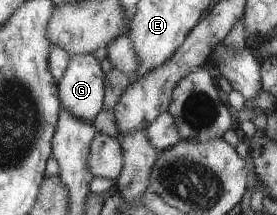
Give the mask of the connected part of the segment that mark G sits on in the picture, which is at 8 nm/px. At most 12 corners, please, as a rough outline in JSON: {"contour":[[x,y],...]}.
{"contour":[[70,54],[58,96],[93,124],[104,109],[104,75],[93,54]]}

